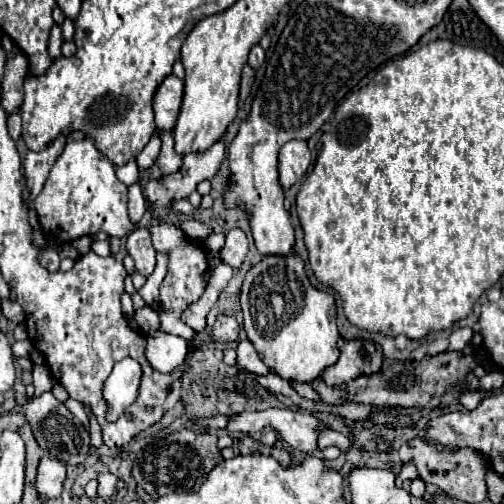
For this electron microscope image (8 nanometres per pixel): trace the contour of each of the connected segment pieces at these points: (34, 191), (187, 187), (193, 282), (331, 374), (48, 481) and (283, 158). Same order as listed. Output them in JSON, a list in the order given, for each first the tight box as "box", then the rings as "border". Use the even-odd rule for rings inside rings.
[{"box":[23,136,65,230],"border":[[[59,136],[45,150],[29,152],[25,156],[23,168],[25,168],[25,184],[27,184],[27,190],[29,190],[27,208],[29,208],[29,222],[31,222],[33,230],[39,230],[39,220],[37,220],[37,214],[35,214],[35,208],[33,208],[33,200],[43,190],[43,184],[45,184],[45,180],[49,176],[49,170],[55,164],[57,156],[63,152],[63,146],[65,146],[65,136]]]},{"box":[145,138,225,218],"border":[[[223,138],[217,144],[209,146],[205,152],[191,152],[183,160],[183,168],[171,176],[163,176],[161,180],[145,182],[145,198],[153,202],[155,216],[161,218],[167,214],[171,200],[187,198],[201,180],[211,180],[219,170],[225,158],[225,142]]]},{"box":[151,222,209,340],"border":[[[167,222],[153,224],[151,226],[151,238],[153,238],[155,250],[169,256],[167,276],[159,286],[159,290],[161,290],[161,312],[159,312],[161,332],[169,332],[169,334],[177,334],[177,336],[183,336],[187,340],[193,340],[195,330],[181,320],[181,314],[189,304],[197,302],[201,298],[203,290],[207,288],[205,274],[209,272],[209,254],[207,254],[207,250],[203,246],[189,240],[183,234],[183,230],[179,226],[175,226],[175,224],[167,224]]]},{"box":[323,340,383,386],"border":[[[349,340],[341,348],[339,360],[323,372],[327,386],[343,386],[345,382],[365,374],[377,374],[383,364],[383,350],[371,340]]]},{"box":[37,456,65,498],"border":[[[43,456],[37,472],[37,492],[47,498],[57,498],[63,490],[65,482],[65,464],[55,456]]]},{"box":[279,140,311,190],"border":[[[291,140],[279,150],[279,182],[289,190],[303,178],[311,164],[311,152],[305,140]]]}]

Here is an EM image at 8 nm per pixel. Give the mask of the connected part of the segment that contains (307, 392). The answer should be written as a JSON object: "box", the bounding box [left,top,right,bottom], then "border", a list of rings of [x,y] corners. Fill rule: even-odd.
{"box":[291,382,321,402],"border":[[[291,382],[291,386],[299,392],[299,396],[303,396],[303,398],[307,398],[307,400],[313,400],[313,402],[319,402],[321,398],[319,398],[319,394],[309,386],[309,384],[299,384],[299,382]]]}

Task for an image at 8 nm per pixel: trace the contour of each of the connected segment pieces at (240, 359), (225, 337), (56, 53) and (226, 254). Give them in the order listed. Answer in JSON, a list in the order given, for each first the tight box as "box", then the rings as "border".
[{"box":[235,340,271,374],"border":[[[241,340],[235,346],[237,352],[237,366],[253,372],[253,374],[269,374],[271,370],[263,364],[263,360],[259,358],[259,354],[255,352],[253,344],[249,340]]]},{"box":[211,314,239,342],"border":[[[229,314],[217,316],[215,326],[211,330],[211,338],[217,342],[237,342],[239,340],[239,324]]]},{"box":[49,24,63,58],"border":[[[55,24],[55,26],[51,28],[51,38],[49,38],[49,56],[51,56],[51,58],[59,58],[59,56],[61,56],[61,44],[63,44],[61,26]]]},{"box":[219,228,249,268],"border":[[[233,228],[227,232],[227,242],[225,246],[221,248],[219,252],[219,258],[229,264],[231,268],[239,268],[245,260],[245,254],[249,250],[249,244],[247,244],[247,236],[243,230],[239,228]]]}]

